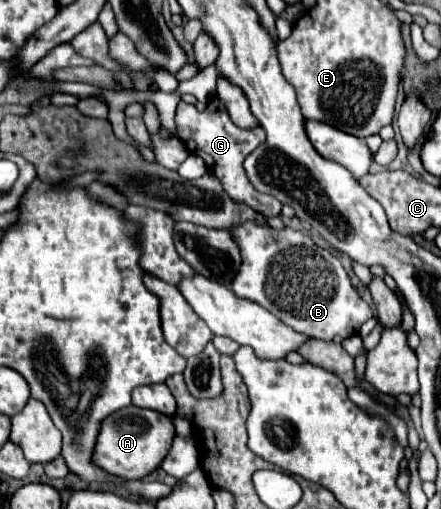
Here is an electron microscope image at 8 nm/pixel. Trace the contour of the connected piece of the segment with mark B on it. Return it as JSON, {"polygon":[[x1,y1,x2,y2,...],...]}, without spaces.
{"polygon":[[245,221,245,225,235,225,229,233,241,249,241,269,231,281,231,291,269,309,297,333,325,341,333,337,345,339,355,335,373,317,369,303,351,285,341,261,319,247,305,231,293,227,273,229,269,225,257,225,257,221]]}

